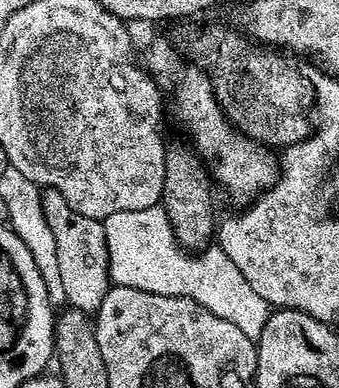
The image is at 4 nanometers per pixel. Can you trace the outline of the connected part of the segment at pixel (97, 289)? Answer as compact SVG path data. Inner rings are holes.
M97 217L69 218L70 226L61 232L62 257L66 257L66 281L62 284L61 311L76 311L80 319L92 326L97 324L106 301L118 286L110 267L109 251L103 240L103 222Z

